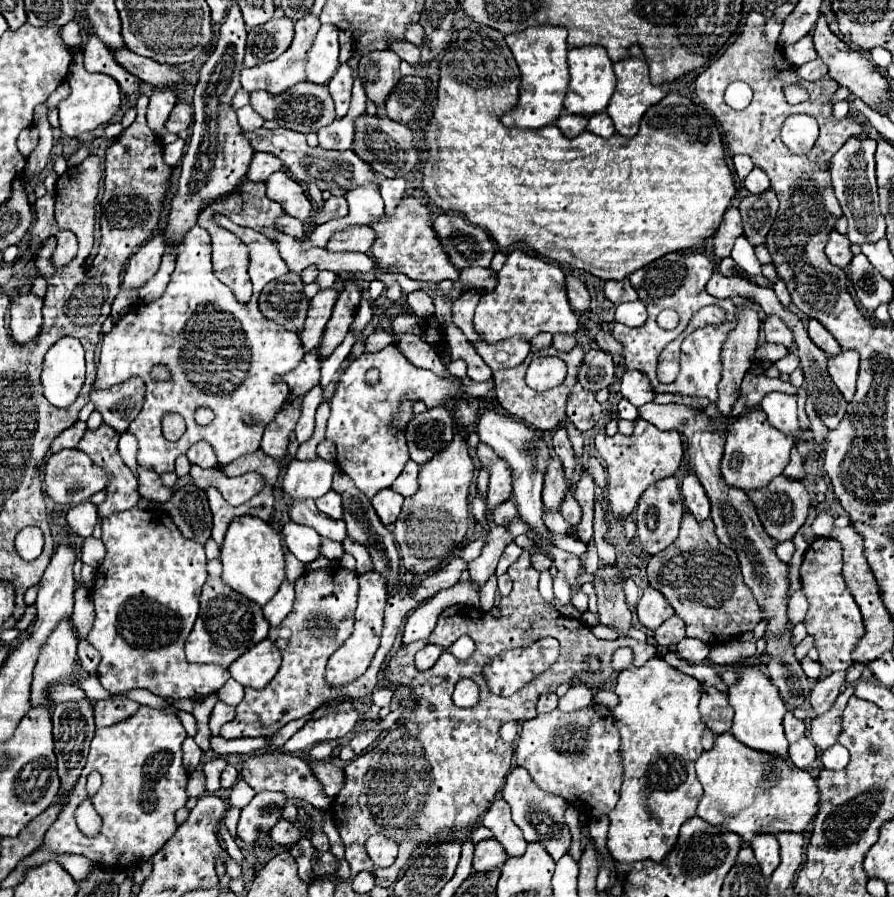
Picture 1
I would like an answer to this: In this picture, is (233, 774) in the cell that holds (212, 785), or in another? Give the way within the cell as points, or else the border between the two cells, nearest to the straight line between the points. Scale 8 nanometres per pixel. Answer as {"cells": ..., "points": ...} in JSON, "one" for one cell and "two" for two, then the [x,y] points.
{"cells":"two","points":[[222,788],[220,776],[223,772],[223,769],[225,769],[225,767],[228,764]]}

